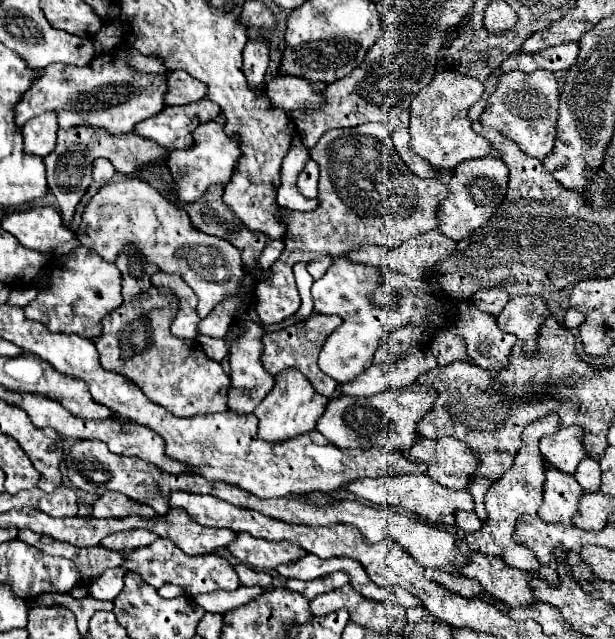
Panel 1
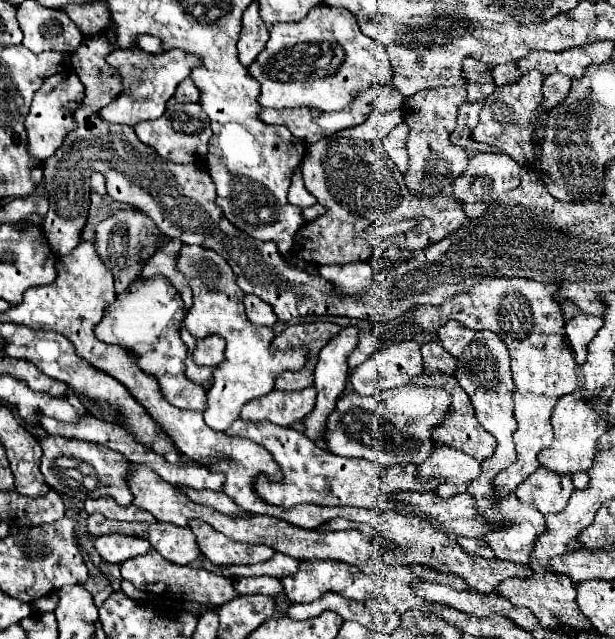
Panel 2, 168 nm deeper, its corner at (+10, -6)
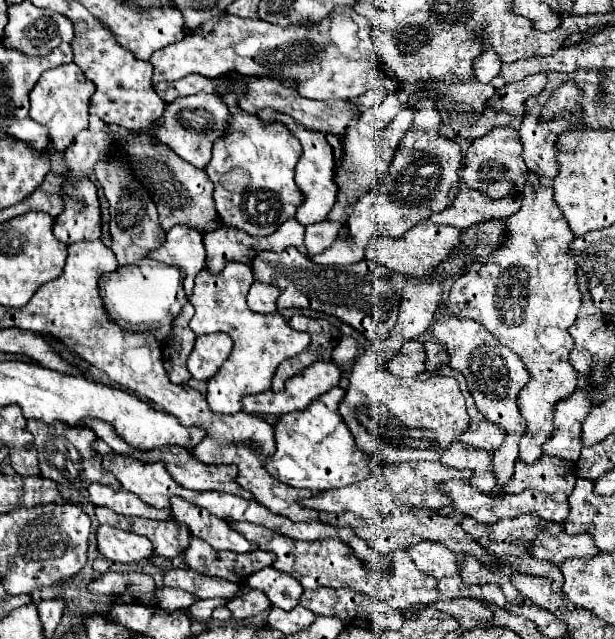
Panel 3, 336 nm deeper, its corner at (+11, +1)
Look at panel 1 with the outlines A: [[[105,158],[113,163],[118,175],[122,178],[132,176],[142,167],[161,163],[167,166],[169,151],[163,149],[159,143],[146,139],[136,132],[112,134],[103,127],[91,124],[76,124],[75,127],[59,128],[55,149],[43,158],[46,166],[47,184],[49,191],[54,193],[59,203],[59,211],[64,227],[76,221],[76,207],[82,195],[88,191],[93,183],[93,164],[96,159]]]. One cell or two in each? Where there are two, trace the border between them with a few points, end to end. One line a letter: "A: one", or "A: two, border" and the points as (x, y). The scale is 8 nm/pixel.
A: one

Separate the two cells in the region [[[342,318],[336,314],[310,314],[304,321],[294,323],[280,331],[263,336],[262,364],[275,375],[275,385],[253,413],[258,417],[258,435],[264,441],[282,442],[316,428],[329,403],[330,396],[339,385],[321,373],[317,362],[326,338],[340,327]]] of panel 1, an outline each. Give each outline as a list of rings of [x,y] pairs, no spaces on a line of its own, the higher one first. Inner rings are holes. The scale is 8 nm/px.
[[[310,314],[304,321],[294,323],[285,329],[280,331],[274,331],[273,333],[267,333],[263,336],[264,351],[262,354],[262,364],[266,371],[269,371],[271,375],[279,375],[285,370],[297,370],[301,374],[305,375],[308,382],[312,384],[314,390],[324,397],[330,398],[334,393],[336,386],[339,385],[328,377],[325,373],[321,373],[318,368],[317,362],[322,346],[326,338],[340,327],[342,318],[336,314]]]
[[[285,370],[275,376],[275,385],[266,398],[257,405],[253,413],[258,417],[258,435],[264,441],[282,442],[316,428],[317,421],[326,410],[329,398],[320,395],[297,370]]]

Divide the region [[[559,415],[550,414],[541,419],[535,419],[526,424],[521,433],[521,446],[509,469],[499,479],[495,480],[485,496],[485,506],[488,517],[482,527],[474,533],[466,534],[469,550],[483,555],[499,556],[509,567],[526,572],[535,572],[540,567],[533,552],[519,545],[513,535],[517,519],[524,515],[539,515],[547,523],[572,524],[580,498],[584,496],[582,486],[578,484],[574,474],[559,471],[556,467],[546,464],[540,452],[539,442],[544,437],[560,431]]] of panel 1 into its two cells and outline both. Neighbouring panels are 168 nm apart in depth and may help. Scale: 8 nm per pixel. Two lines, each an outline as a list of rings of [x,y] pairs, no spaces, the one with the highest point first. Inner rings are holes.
[[[557,414],[546,415],[526,424],[521,433],[521,446],[519,446],[516,458],[513,458],[509,469],[493,482],[486,493],[485,506],[488,517],[485,523],[477,532],[466,534],[469,550],[483,555],[499,556],[509,567],[524,572],[535,572],[540,567],[533,552],[528,547],[516,543],[513,535],[517,519],[521,519],[524,515],[536,515],[538,512],[538,507],[543,500],[543,486],[547,469],[545,458],[540,452],[539,442],[546,436],[556,434],[560,428],[561,422]]]
[[[547,465],[543,489],[543,500],[537,515],[547,523],[572,524],[578,502],[584,496],[582,486],[574,474],[563,473],[556,467]]]

